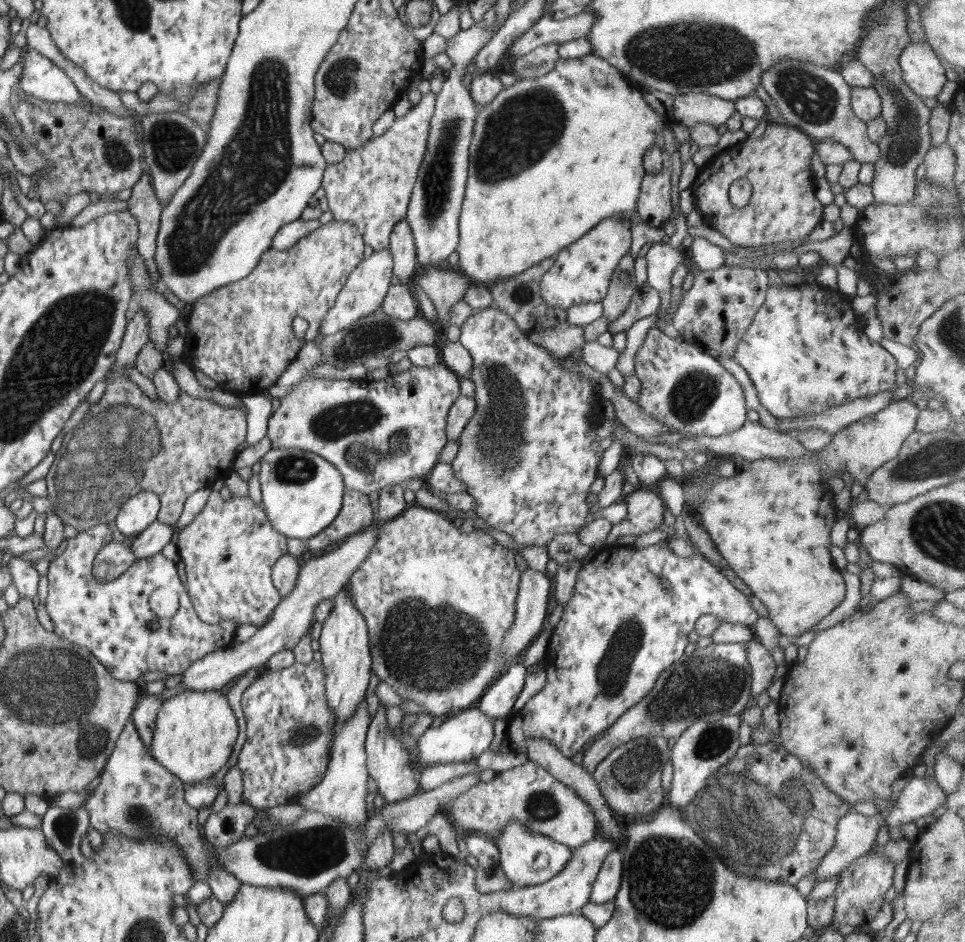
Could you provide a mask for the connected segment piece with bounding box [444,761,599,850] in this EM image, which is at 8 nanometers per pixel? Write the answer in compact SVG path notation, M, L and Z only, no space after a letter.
M532 761L497 773L490 782L478 781L466 793L455 796L444 810L456 830L479 834L490 840L496 840L512 821L528 826L528 831L545 835L572 850L592 841L599 832L592 807L569 786Z

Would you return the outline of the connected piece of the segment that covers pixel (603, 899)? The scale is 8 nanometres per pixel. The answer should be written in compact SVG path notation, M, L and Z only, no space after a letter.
M612 850L604 859L598 877L592 886L589 902L604 904L615 900L622 883L622 856L620 850Z

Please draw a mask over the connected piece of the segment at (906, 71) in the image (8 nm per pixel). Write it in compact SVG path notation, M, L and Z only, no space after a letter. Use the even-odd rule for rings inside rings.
M911 42L899 56L902 78L918 95L936 98L946 84L946 64L926 42Z

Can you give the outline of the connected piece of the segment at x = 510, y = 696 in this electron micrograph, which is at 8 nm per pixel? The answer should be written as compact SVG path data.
M522 664L510 666L488 685L478 699L478 710L492 718L503 718L512 712L518 694L522 692L527 669Z

